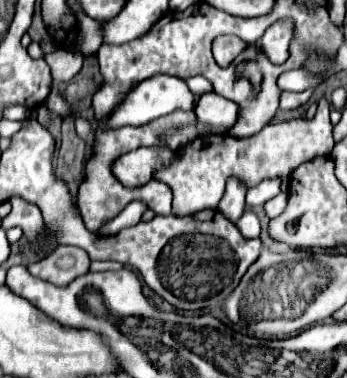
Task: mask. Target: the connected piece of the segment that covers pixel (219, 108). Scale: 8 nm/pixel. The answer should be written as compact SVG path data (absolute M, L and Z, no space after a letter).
M206 93L198 99L194 113L200 123L209 125L216 133L224 133L224 129L232 127L232 123L236 121L238 105L216 93Z

